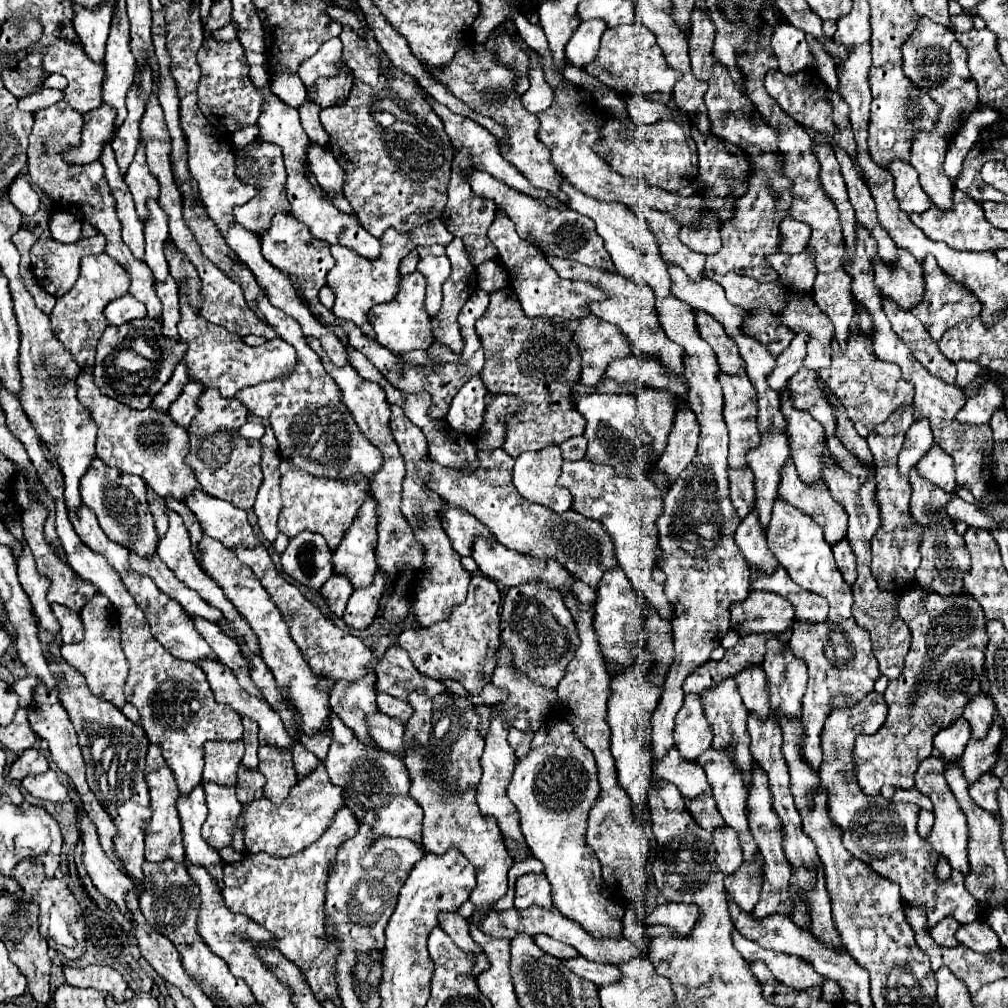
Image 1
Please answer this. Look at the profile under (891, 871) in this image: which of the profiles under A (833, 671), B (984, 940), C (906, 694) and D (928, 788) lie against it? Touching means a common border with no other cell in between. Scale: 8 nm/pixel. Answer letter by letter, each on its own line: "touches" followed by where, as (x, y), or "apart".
A: touches (826, 719)
B: touches (970, 922)
C: touches (854, 755)
D: touches (931, 847)

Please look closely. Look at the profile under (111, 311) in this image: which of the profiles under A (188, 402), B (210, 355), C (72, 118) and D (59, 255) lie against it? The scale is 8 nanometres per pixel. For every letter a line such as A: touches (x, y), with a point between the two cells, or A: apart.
A: apart
B: apart
C: touches (139, 300)
D: apart

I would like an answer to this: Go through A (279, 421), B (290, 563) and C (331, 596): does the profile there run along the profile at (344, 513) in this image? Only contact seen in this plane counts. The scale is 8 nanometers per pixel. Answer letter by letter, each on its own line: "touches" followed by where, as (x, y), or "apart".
A: touches (324, 477)
B: touches (314, 532)
C: apart

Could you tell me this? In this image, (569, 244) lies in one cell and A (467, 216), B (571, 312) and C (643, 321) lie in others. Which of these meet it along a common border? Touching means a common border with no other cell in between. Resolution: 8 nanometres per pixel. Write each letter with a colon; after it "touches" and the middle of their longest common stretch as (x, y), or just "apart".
A: touches (478, 194)
B: touches (515, 227)
C: touches (573, 259)

